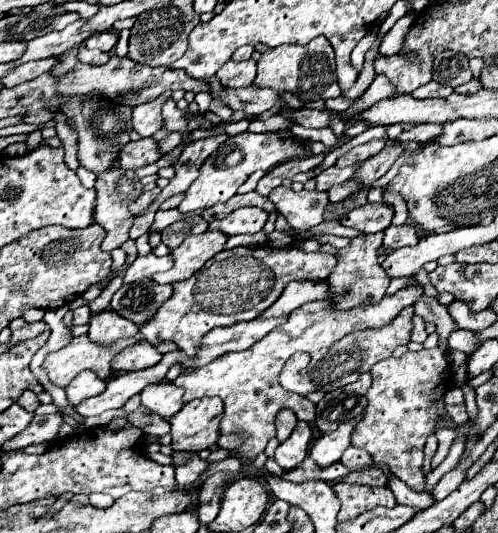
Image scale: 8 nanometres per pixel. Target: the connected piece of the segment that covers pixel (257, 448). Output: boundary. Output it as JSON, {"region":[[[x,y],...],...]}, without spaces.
{"region":[[[406,287],[400,289],[392,297],[384,297],[380,305],[368,305],[364,309],[352,311],[334,311],[330,301],[314,301],[298,307],[290,313],[288,321],[276,329],[272,329],[266,337],[256,341],[246,351],[224,353],[218,359],[210,361],[206,367],[194,369],[192,373],[182,373],[176,377],[176,385],[184,387],[184,403],[198,399],[198,397],[220,397],[224,401],[224,419],[220,423],[221,433],[238,433],[244,431],[244,445],[238,449],[240,455],[254,459],[256,455],[264,453],[270,439],[276,437],[274,419],[280,409],[292,409],[298,419],[312,423],[316,417],[316,407],[306,397],[286,391],[278,377],[282,373],[284,363],[296,353],[304,351],[312,357],[310,363],[316,363],[324,353],[330,349],[332,343],[342,339],[344,335],[356,329],[368,327],[384,327],[388,325],[404,307],[414,305],[416,297],[420,295],[420,287]]]}

